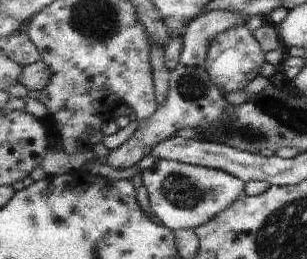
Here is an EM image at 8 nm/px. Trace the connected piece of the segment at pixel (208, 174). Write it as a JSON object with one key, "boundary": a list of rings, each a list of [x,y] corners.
{"boundary":[[[157,159],[155,165],[141,172],[143,185],[148,191],[151,211],[169,228],[195,230],[219,216],[240,200],[245,192],[245,181],[222,170],[190,165],[173,159]]]}

